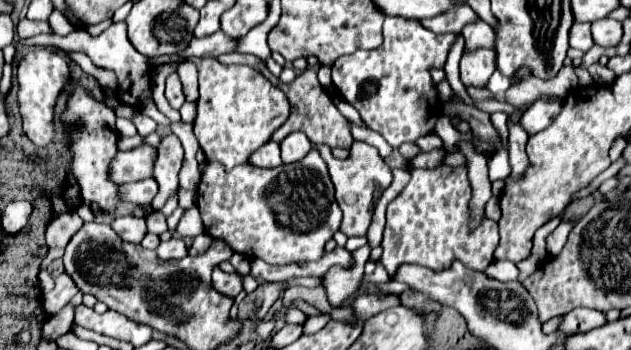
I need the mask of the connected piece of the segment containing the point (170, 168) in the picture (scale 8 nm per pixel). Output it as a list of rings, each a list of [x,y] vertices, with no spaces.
[[[166,133],[160,137],[160,145],[156,147],[156,161],[154,161],[154,173],[152,177],[158,183],[158,193],[152,199],[150,207],[154,211],[162,209],[168,195],[178,189],[178,171],[182,167],[184,149],[176,135]]]

